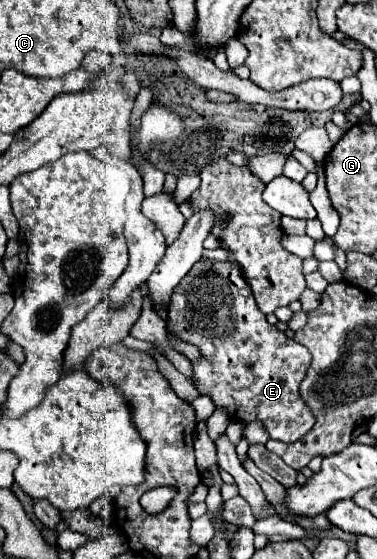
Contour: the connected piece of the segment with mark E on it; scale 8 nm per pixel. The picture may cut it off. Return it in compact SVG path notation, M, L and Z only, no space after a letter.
M210 259L198 261L192 267L190 275L182 279L178 289L174 289L170 297L168 327L176 337L200 347L208 363L194 365L196 389L198 393L212 397L218 407L226 407L232 419L246 423L260 421L268 429L270 439L278 439L284 443L298 441L302 435L306 435L306 431L310 431L310 427L314 425L314 417L310 409L302 403L298 385L302 383L312 357L306 351L306 347L302 347L294 339L288 339L282 331L278 331L274 325L266 321L266 315L258 309L254 293L248 287L248 281L244 279L242 267L238 267L238 263L220 263Z

